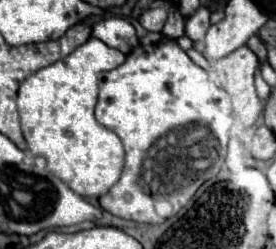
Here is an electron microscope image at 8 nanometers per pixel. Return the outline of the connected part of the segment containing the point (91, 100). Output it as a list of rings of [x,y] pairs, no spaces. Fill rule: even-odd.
[[[89,38],[69,56],[37,70],[19,84],[17,110],[29,152],[33,156],[43,156],[47,160],[47,170],[85,198],[103,196],[119,180],[125,162],[121,138],[113,130],[101,126],[93,116],[99,72],[113,70],[123,62],[123,52],[107,46],[99,38]]]

